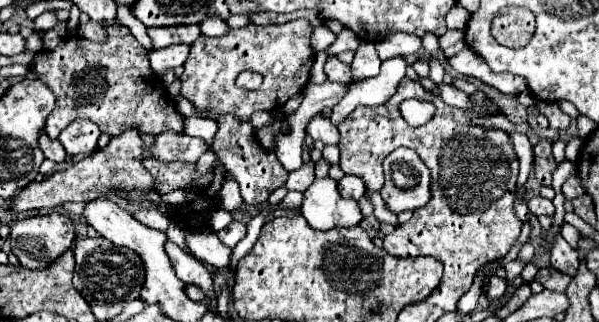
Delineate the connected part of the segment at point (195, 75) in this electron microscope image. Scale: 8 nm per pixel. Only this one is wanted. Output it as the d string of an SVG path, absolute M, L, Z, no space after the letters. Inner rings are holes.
M296 19L284 25L268 25L260 27L250 23L248 27L242 29L230 29L224 37L200 37L196 43L190 45L190 57L184 63L184 73L182 73L182 91L180 95L186 97L188 101L194 103L198 111L208 109L210 117L218 117L220 113L234 113L236 117L242 117L242 121L250 121L250 115L254 111L276 111L282 109L282 105L296 93L302 93L304 87L308 85L310 79L310 67L314 63L314 49L310 45L314 27L306 19ZM240 71L256 71L264 77L262 85L254 91L248 89L238 89L236 87L236 77Z

